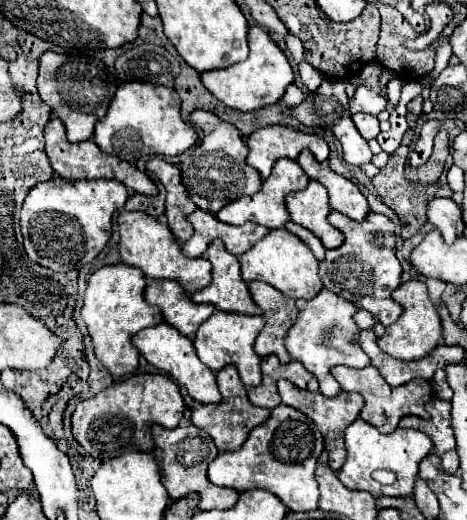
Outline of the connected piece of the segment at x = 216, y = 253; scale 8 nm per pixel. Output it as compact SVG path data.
M214 240L206 254L212 262L212 282L204 290L190 294L190 300L214 304L218 310L230 314L262 316L262 310L250 298L248 284L240 276L238 258L224 248L222 240Z

